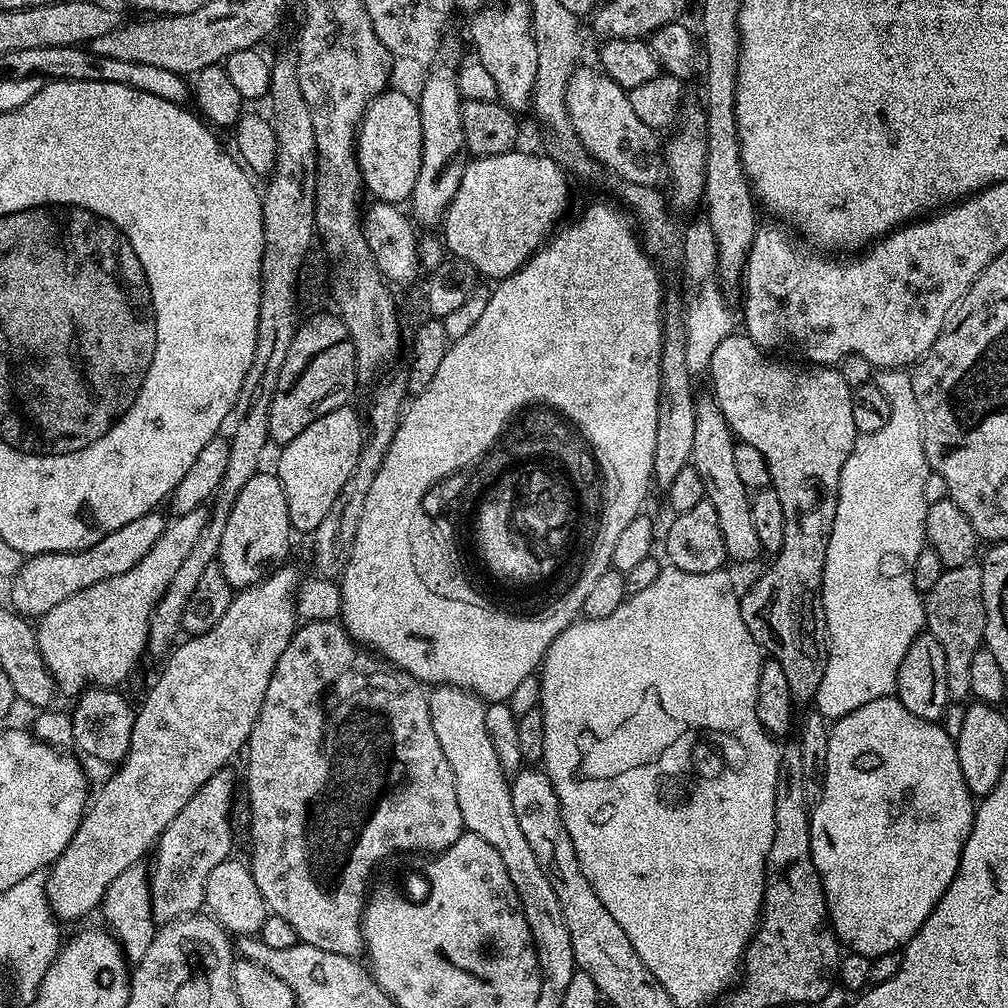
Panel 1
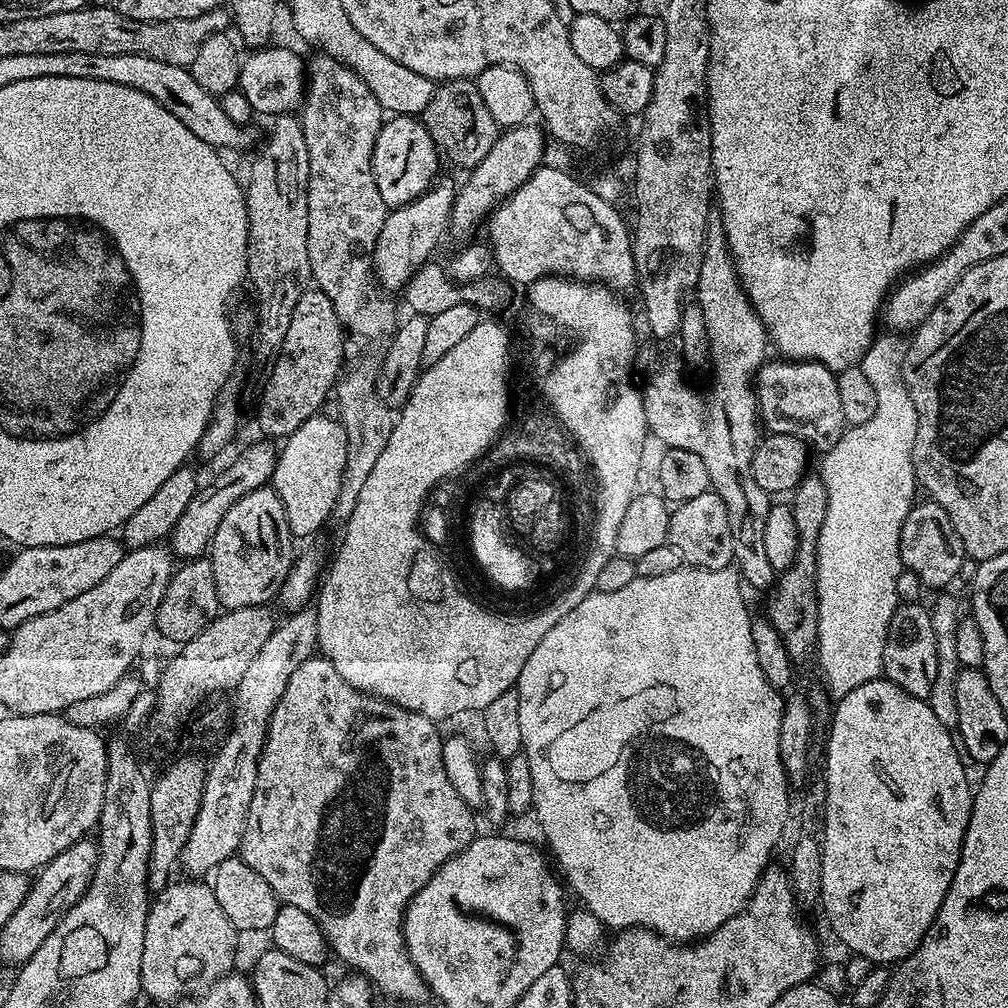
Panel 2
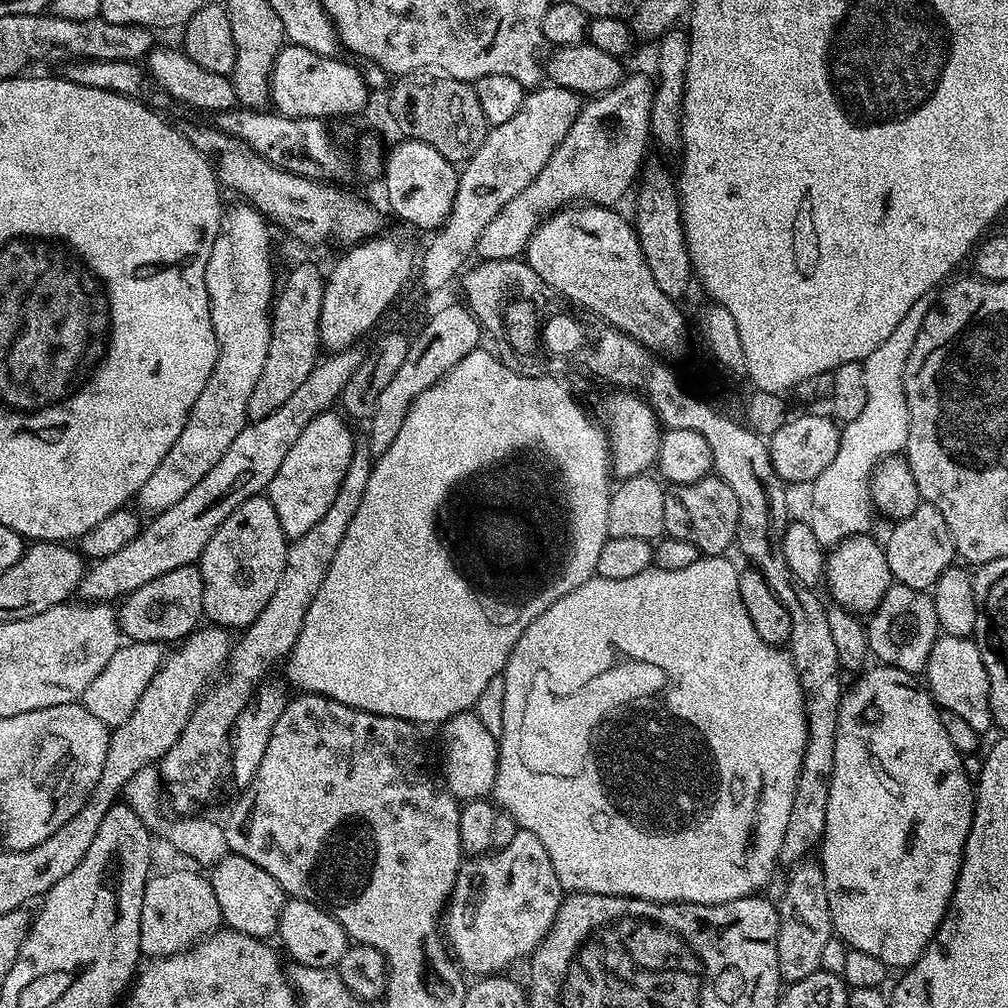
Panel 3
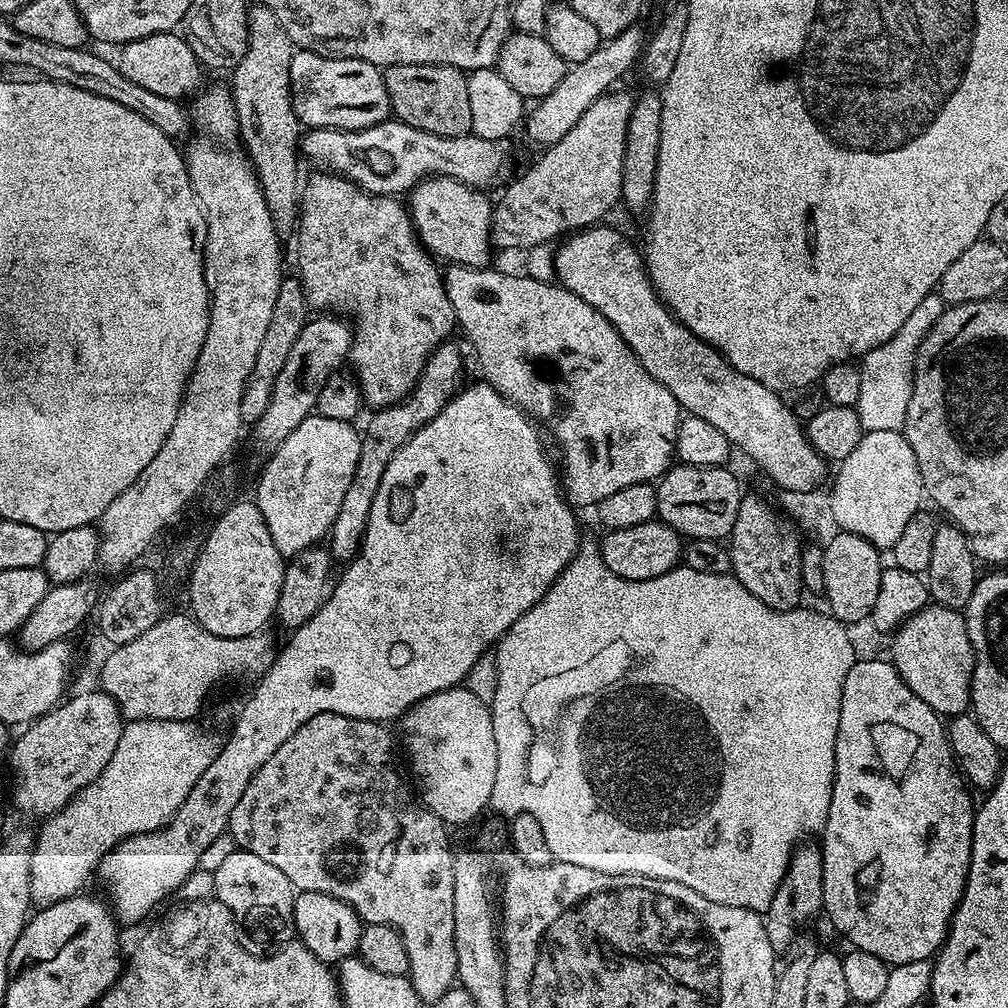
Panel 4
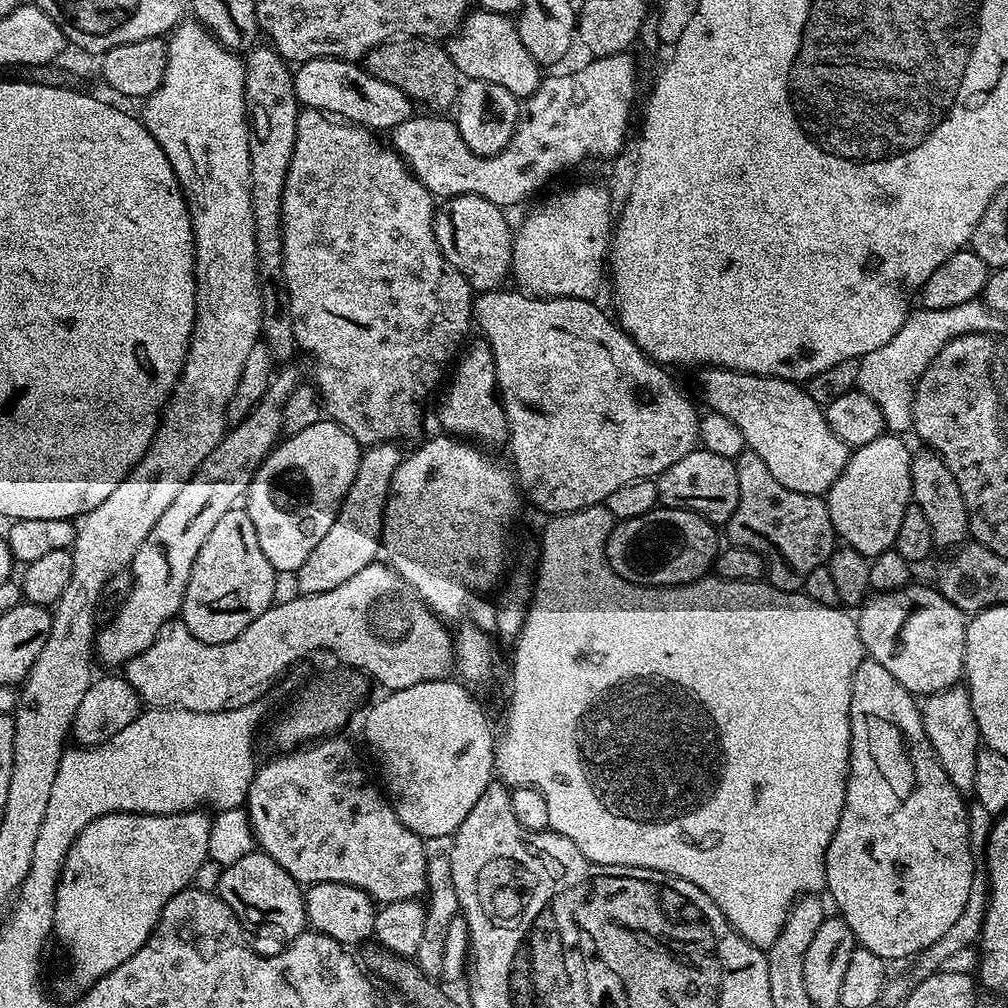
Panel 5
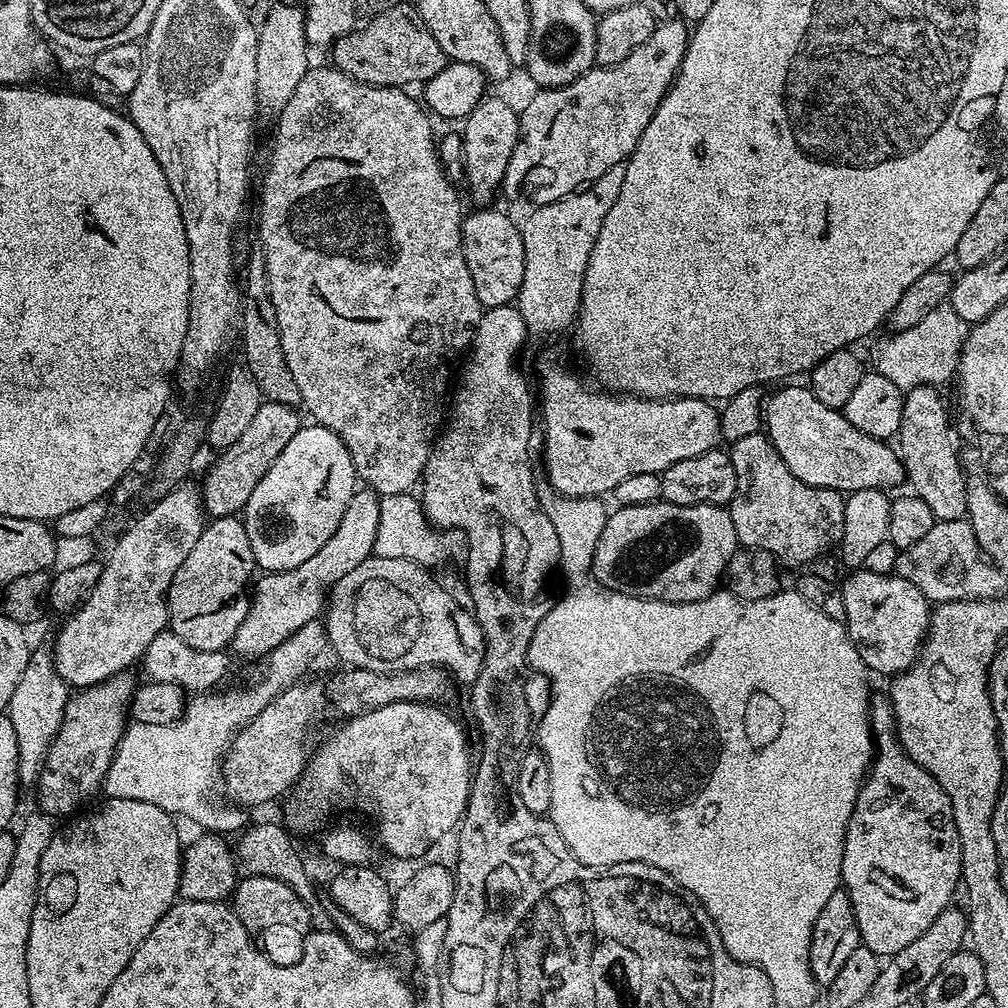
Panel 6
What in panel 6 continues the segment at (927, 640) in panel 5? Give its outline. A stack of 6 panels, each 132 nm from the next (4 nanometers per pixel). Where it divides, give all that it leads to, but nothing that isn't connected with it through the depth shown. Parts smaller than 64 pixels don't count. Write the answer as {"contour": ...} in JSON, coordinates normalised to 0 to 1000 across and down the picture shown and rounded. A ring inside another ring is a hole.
{"contour":[[[854,563],[840,570],[835,586],[841,632],[847,637],[855,657],[866,668],[874,667],[878,673],[892,671],[913,650],[913,640],[921,627],[923,596],[911,581],[888,569],[867,569],[862,563]]]}

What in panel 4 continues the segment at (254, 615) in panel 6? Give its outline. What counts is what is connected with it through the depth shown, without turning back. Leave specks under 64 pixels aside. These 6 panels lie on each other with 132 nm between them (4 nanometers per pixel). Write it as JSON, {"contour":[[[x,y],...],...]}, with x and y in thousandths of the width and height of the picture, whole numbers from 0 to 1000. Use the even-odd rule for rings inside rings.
{"contour":[[[448,340],[436,341],[427,351],[415,379],[405,388],[405,392],[386,405],[370,408],[365,422],[359,425],[355,462],[351,466],[351,474],[347,474],[343,491],[339,493],[335,514],[331,514],[323,533],[330,557],[344,558],[357,545],[357,536],[361,533],[363,518],[367,514],[367,502],[371,498],[371,490],[375,490],[375,478],[379,478],[379,470],[383,470],[383,462],[387,462],[387,454],[391,454],[391,450],[395,450],[398,442],[415,426],[423,423],[423,419],[432,415],[452,392],[457,380],[456,368],[460,365],[460,357],[456,354],[455,343]]]}

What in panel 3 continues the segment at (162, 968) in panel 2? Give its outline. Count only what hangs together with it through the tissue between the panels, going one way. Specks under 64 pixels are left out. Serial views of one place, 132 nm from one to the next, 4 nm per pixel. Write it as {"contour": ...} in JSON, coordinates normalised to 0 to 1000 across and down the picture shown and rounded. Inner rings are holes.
{"contour":[[[182,863],[170,868],[147,870],[147,878],[141,887],[141,907],[139,908],[139,942],[144,949],[171,948],[174,944],[191,939],[219,920],[218,900],[216,891],[212,891],[210,874],[205,868],[198,868],[197,864]]]}

